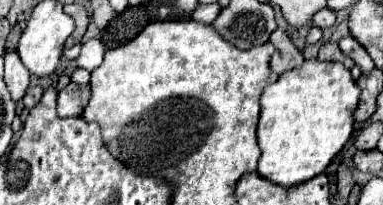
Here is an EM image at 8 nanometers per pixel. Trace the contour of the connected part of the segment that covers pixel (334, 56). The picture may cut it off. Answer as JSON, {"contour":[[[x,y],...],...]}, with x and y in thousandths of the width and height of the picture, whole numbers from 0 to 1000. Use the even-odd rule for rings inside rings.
{"contour":[[[862,205],[841,215],[841,234],[836,234],[836,254],[830,254],[830,293],[836,293],[836,302],[888,302],[888,312],[898,312],[909,341],[924,322],[924,302],[919,302],[914,283],[893,273],[883,215],[862,215]]]}

